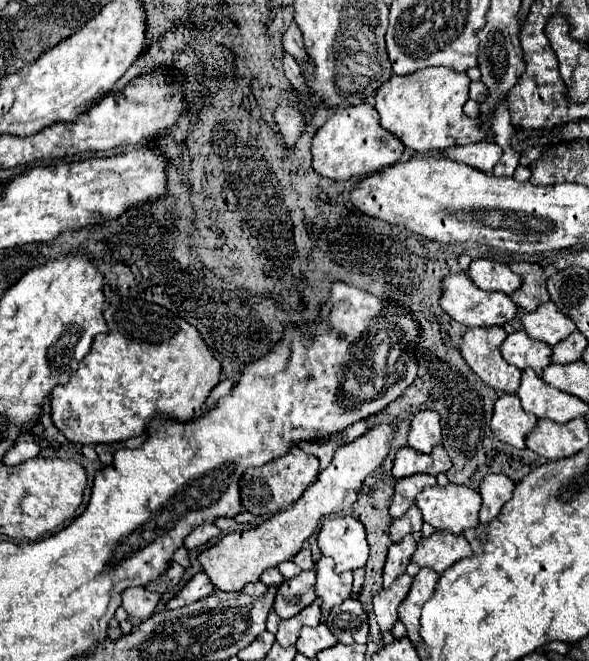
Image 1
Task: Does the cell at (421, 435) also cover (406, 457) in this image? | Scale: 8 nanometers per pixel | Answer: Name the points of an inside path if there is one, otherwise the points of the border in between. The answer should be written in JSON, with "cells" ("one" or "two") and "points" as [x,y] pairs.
{"cells":"two","points":[[408,445],[411,446],[411,448],[414,448],[415,450],[418,450],[419,452],[425,454],[430,454],[433,451],[433,448],[442,445]]}

